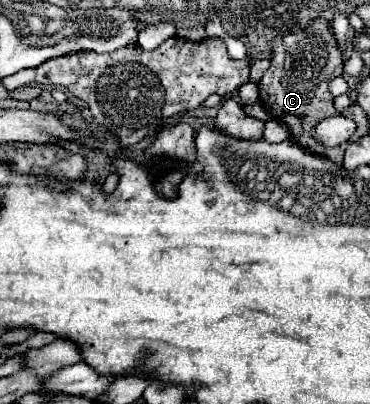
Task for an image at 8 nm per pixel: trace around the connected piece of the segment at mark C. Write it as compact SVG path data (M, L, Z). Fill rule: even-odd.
M316 20L308 30L292 32L284 38L276 38L272 46L272 64L264 72L258 88L260 102L268 110L268 114L286 126L290 132L290 140L300 148L318 154L336 166L342 164L346 144L336 148L326 148L312 138L312 128L316 122L338 114L334 110L334 96L328 92L328 84L332 78L342 74L344 56L336 46L334 32L324 20Z

